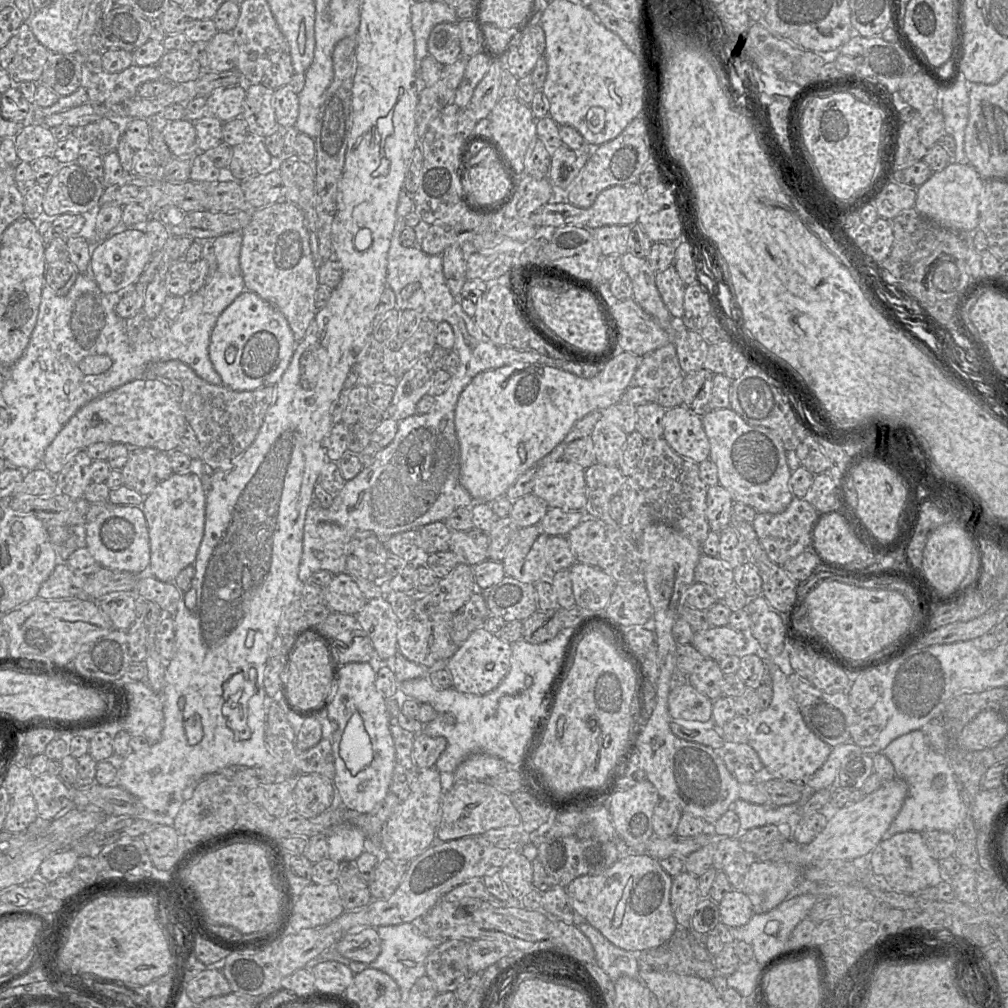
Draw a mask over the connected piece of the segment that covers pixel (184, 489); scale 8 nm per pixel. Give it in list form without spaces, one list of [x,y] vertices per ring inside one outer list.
[[[197,463],[190,473],[173,473],[144,497],[141,507],[147,521],[151,553],[148,571],[162,582],[174,582],[184,568],[194,564],[197,557],[204,535],[207,498],[201,480],[202,467]]]

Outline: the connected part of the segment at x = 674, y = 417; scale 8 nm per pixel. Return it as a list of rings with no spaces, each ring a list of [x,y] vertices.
[[[685,405],[666,409],[662,436],[679,455],[696,463],[710,457],[710,442],[702,417]]]

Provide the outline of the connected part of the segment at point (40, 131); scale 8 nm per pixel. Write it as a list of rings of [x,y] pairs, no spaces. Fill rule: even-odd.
[[[25,124],[14,138],[19,161],[31,163],[41,157],[54,156],[57,139],[43,124]]]

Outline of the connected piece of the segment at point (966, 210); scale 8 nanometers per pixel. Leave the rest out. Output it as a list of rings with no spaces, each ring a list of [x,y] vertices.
[[[951,161],[942,171],[933,172],[931,177],[917,188],[917,197],[914,208],[926,218],[955,231],[959,234],[972,235],[978,229],[978,206],[984,189],[984,179],[968,163]]]

